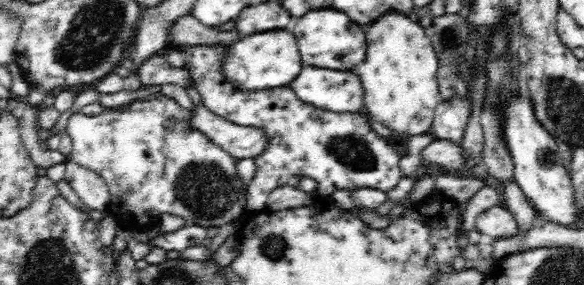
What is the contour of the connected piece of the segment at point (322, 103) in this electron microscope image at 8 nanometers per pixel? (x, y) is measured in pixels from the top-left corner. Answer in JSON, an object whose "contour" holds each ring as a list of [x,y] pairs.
{"contour":[[[312,65],[302,67],[298,77],[289,85],[298,99],[311,106],[337,114],[344,112],[361,113],[364,108],[363,87],[358,74],[353,71],[334,71]]]}

